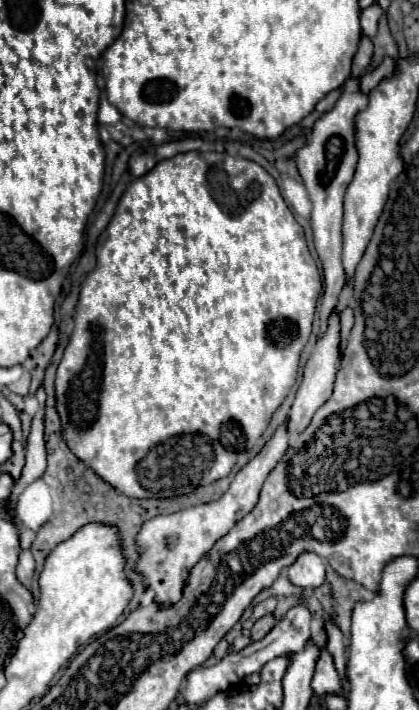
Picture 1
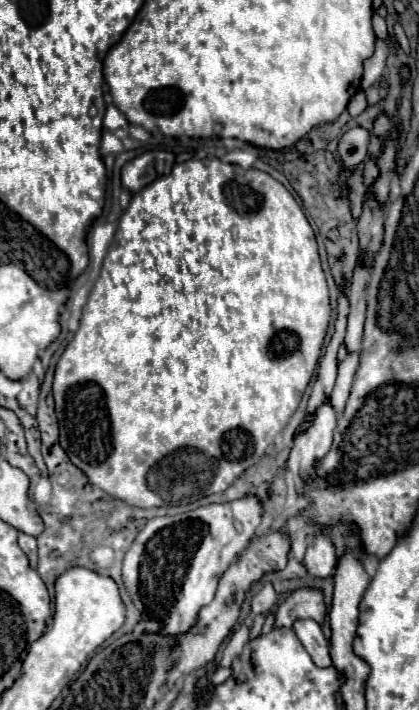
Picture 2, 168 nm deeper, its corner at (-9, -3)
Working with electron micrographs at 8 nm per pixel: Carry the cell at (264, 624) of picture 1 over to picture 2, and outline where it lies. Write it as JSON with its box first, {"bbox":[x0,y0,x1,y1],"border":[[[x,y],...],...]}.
{"bbox":[274,589,326,629],"border":[[[298,589],[278,605],[274,627],[290,629],[298,619],[314,619],[316,623],[322,623],[324,615],[326,605],[322,601],[322,593],[316,589]]]}

